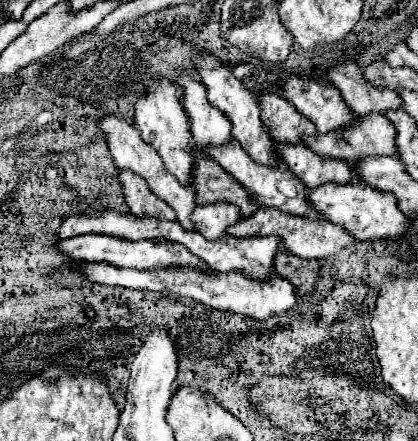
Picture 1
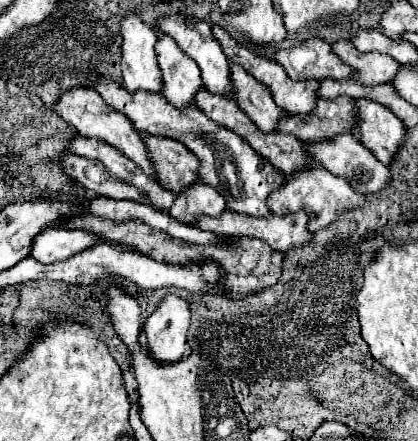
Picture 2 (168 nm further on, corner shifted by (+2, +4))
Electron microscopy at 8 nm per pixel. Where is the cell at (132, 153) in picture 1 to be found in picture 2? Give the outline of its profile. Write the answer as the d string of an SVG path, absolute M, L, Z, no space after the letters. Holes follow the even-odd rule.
M74 87L66 93L62 93L62 97L56 103L56 113L68 123L72 125L80 135L84 137L94 137L94 139L102 139L106 143L110 143L112 147L118 147L128 159L132 159L134 163L138 163L148 175L154 177L154 169L152 163L148 159L146 147L138 135L138 131L132 127L130 119L126 115L120 115L118 111L114 111L110 105L104 103L104 99L94 91L94 89L86 89L86 87Z

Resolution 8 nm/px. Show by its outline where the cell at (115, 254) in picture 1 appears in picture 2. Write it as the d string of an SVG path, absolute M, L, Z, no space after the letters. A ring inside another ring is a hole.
M44 229L40 235L36 235L30 255L48 265L48 263L56 263L56 261L64 261L70 259L72 255L84 251L86 247L96 245L98 241L102 241L96 235L90 235L86 231L70 231L70 229Z

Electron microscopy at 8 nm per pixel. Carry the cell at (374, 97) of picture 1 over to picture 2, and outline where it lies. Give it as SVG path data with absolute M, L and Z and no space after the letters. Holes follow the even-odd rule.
M308 39L292 49L278 49L274 53L274 61L286 69L286 75L294 81L316 79L322 81L326 77L332 79L350 79L352 71L344 65L334 51L330 51L330 43L324 39Z

